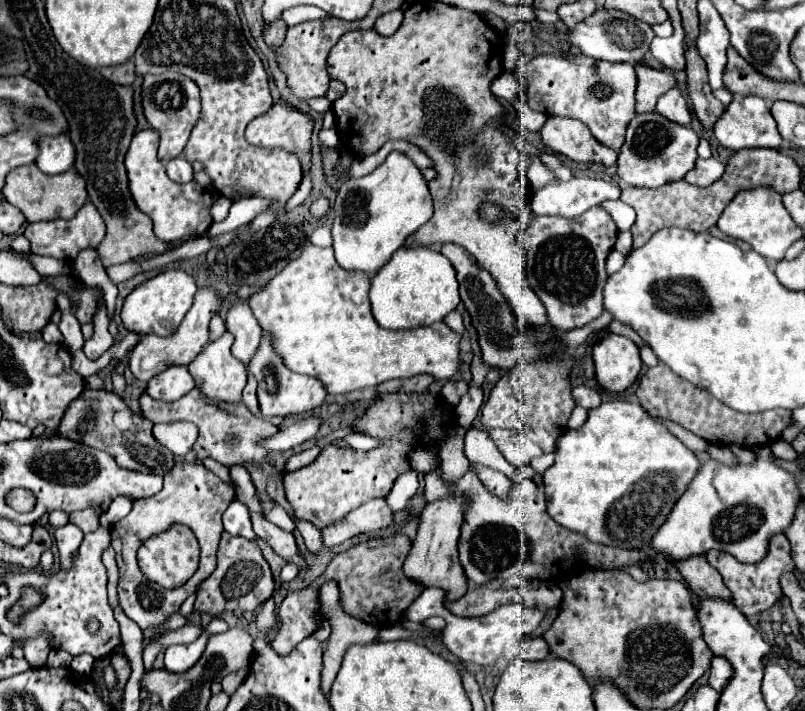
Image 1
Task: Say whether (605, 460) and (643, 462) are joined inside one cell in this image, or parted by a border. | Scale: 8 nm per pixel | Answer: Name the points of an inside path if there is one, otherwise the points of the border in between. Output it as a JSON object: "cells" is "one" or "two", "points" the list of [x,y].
{"cells":"one","points":[[624,463]]}

